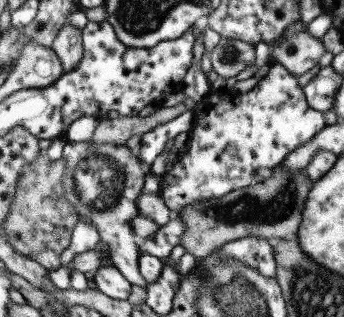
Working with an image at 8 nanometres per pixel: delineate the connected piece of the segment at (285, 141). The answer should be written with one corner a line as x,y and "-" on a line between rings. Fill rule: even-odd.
273,62
265,77
257,81
256,86
246,94
240,94
236,89
215,90
212,89
205,94
193,109
194,119
189,132
189,147
171,167
171,170
163,174
162,194
165,205
171,209
173,214
179,214
181,207
193,201
211,201
232,190
247,188
257,181
254,178
256,171
260,168
273,169
278,166
287,154
295,148
313,139
317,132
325,128
323,114
312,109
304,91
299,85
298,78
291,75
287,68
281,63

